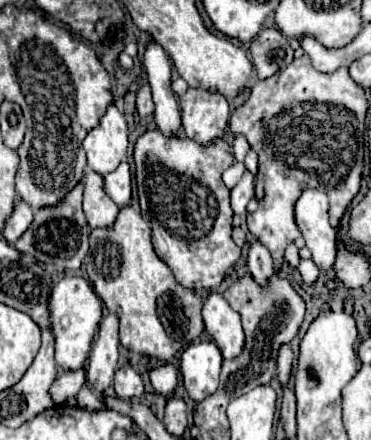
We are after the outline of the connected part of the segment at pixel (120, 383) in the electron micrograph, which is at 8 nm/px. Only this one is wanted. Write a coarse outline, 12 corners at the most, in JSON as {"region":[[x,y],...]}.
{"region":[[130,365],[114,373],[114,391],[120,399],[138,399],[144,385]]}

